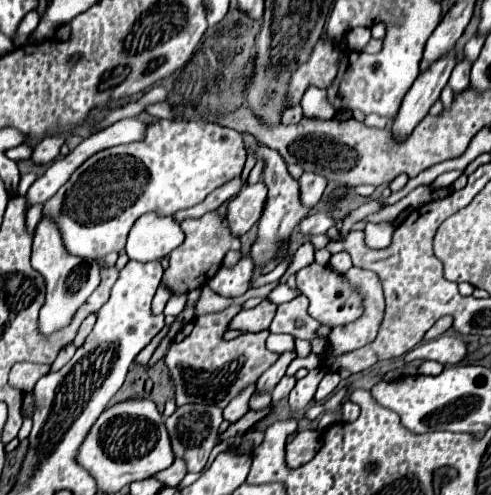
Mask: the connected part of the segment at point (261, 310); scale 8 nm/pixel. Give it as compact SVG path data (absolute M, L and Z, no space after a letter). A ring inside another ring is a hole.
M262 299L260 305L240 311L230 321L230 329L238 329L238 331L262 331L262 329L268 329L274 313L276 313L276 305L272 301L268 301L268 299Z

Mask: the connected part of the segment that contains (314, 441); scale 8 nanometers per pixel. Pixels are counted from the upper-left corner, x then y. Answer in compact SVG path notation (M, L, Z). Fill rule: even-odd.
M300 431L294 441L286 445L286 461L290 467L300 467L308 463L320 449L320 431Z

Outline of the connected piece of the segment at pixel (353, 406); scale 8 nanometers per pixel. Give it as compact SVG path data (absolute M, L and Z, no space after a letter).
M346 401L342 407L342 419L344 421L356 421L356 417L360 415L360 405L352 401Z

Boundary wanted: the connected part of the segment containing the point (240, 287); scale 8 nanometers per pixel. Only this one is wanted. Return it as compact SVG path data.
M244 257L240 259L234 267L226 269L220 267L220 271L212 277L212 289L224 297L240 297L248 291L250 287L250 277L252 277L252 259Z

